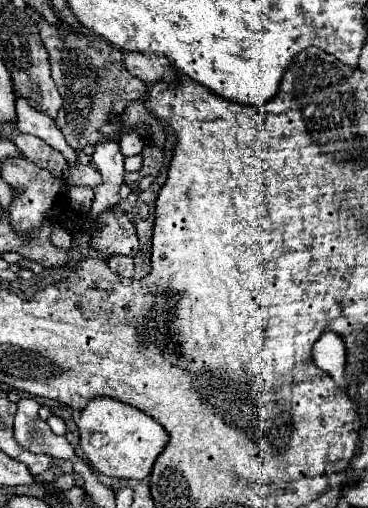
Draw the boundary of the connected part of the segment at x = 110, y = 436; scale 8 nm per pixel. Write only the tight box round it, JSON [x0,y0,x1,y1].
[78,397,168,479]

